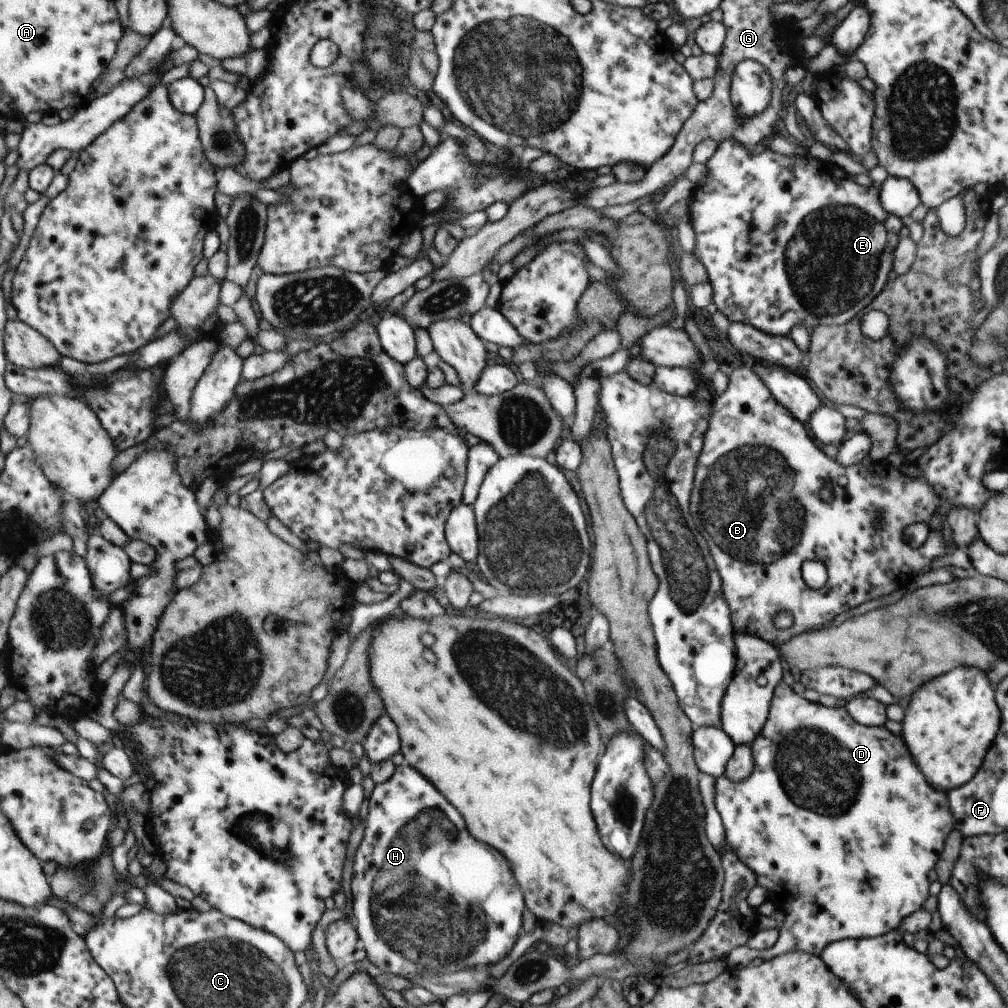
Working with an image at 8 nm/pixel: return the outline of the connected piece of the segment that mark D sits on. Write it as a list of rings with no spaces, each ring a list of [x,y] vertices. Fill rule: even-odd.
[[[785,683],[781,684],[781,688],[777,688],[777,696],[772,697],[773,712],[768,712],[769,724],[764,724],[765,732],[760,732],[757,740],[749,746],[755,761],[752,774],[739,782],[729,780],[723,775],[718,776],[714,782],[713,802],[724,828],[724,840],[728,842],[732,851],[736,852],[741,862],[756,873],[759,886],[766,888],[767,891],[785,890],[787,892],[789,908],[783,910],[785,918],[778,929],[779,938],[776,943],[771,948],[763,948],[763,950],[749,948],[746,945],[741,946],[739,950],[733,948],[729,956],[725,958],[726,967],[730,970],[745,968],[755,958],[766,961],[793,951],[819,957],[828,944],[838,940],[876,937],[897,930],[902,920],[912,915],[915,910],[919,910],[927,898],[927,872],[937,862],[939,852],[943,848],[943,840],[955,824],[951,809],[947,808],[945,794],[933,790],[925,782],[925,778],[921,780],[921,772],[913,764],[909,751],[900,736],[891,733],[884,725],[870,727],[859,724],[853,720],[844,706],[825,707],[818,702],[807,701],[795,694]]]

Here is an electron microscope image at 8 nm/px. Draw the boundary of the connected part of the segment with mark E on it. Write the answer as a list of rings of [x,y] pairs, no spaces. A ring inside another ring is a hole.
[[[734,139],[718,142],[715,152],[705,162],[706,177],[704,183],[692,190],[689,200],[689,216],[695,236],[693,256],[705,267],[708,283],[712,288],[712,303],[729,322],[745,323],[761,332],[788,336],[797,326],[806,326],[809,330],[820,325],[842,325],[862,314],[869,303],[880,294],[887,274],[891,270],[891,252],[894,251],[899,238],[902,222],[885,212],[880,203],[880,185],[861,186],[840,166],[831,161],[822,161],[809,155],[783,156],[764,149],[752,156],[749,148],[740,145]]]

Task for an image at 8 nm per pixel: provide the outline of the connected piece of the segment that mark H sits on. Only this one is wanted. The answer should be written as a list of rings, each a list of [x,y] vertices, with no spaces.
[[[405,763],[397,764],[389,779],[377,783],[368,799],[368,814],[364,823],[363,837],[353,856],[351,891],[352,913],[357,922],[355,928],[358,942],[363,945],[362,949],[366,952],[367,959],[381,972],[389,972],[389,974],[402,977],[408,974],[441,974],[461,972],[463,969],[470,968],[486,970],[493,968],[493,964],[499,962],[511,950],[511,946],[519,934],[519,928],[521,928],[519,920],[521,920],[523,908],[526,907],[523,906],[520,885],[513,880],[507,860],[497,850],[471,838],[465,830],[461,814],[427,782],[426,777]]]

